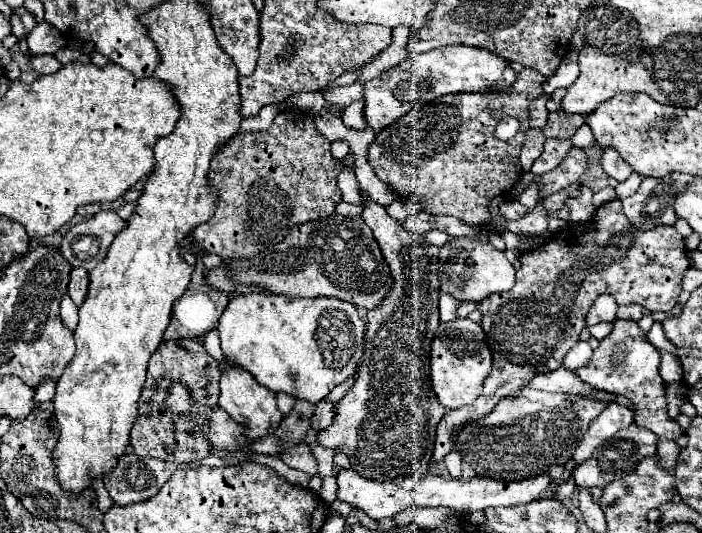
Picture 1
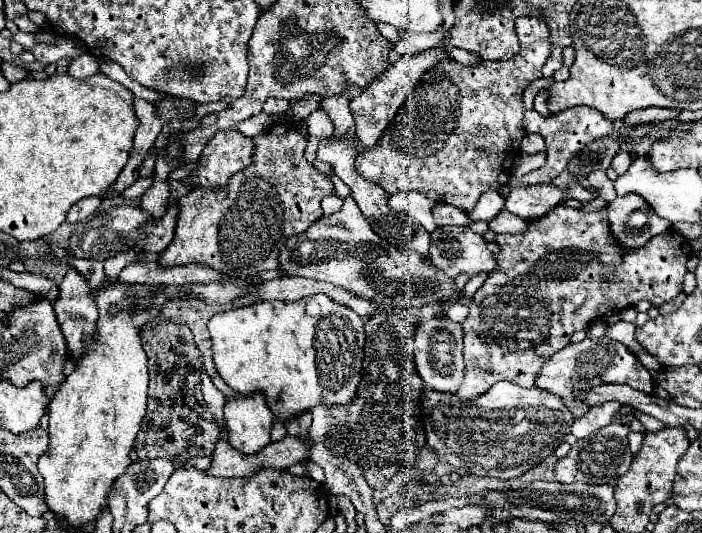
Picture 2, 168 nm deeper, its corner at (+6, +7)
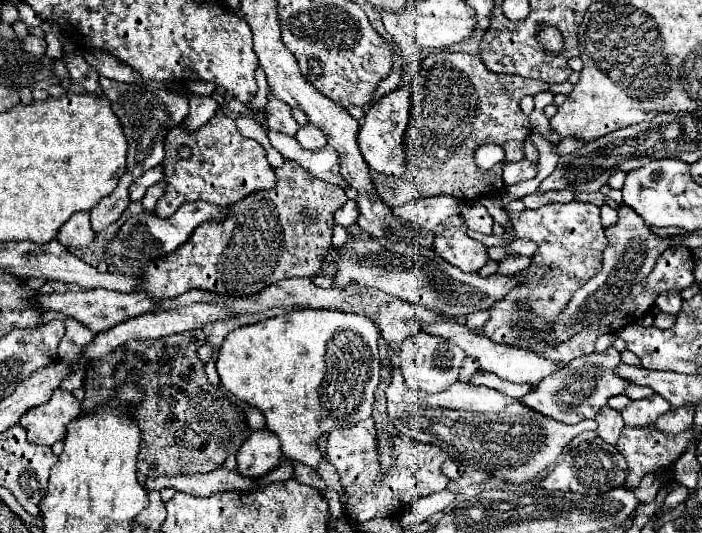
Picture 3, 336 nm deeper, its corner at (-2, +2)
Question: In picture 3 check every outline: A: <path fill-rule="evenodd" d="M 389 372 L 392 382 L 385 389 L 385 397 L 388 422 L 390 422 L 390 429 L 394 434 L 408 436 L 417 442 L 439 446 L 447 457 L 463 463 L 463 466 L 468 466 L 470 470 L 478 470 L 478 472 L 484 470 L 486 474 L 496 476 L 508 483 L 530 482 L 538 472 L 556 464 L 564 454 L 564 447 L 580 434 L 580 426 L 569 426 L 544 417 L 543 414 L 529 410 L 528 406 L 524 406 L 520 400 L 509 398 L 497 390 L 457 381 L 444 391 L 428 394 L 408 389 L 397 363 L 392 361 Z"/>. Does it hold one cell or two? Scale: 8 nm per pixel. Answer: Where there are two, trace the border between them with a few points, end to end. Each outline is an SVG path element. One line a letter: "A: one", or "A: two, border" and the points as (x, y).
A: one

